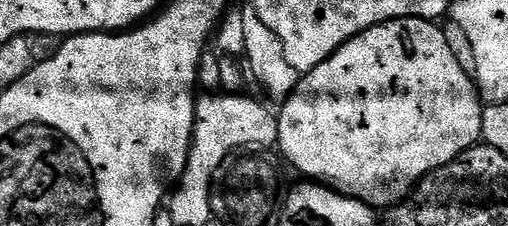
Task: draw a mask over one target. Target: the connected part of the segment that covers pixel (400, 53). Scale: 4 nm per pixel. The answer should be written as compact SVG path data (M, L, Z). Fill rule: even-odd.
M407 16L375 24L370 30L347 40L330 58L326 58L326 62L322 62L307 74L301 75L299 86L287 100L283 101L281 108L284 109L278 112L278 134L276 135L278 148L284 151L285 158L304 175L301 177L335 188L343 196L353 196L356 200L361 200L363 204L381 210L380 208L387 209L389 206L401 203L425 176L429 176L438 168L446 167L454 158L461 156L466 149L477 147L481 143L482 114L485 105L480 99L473 77L468 76L466 71L462 70L458 60L454 58L454 53L444 37L443 27L439 23L423 20L417 16Z

